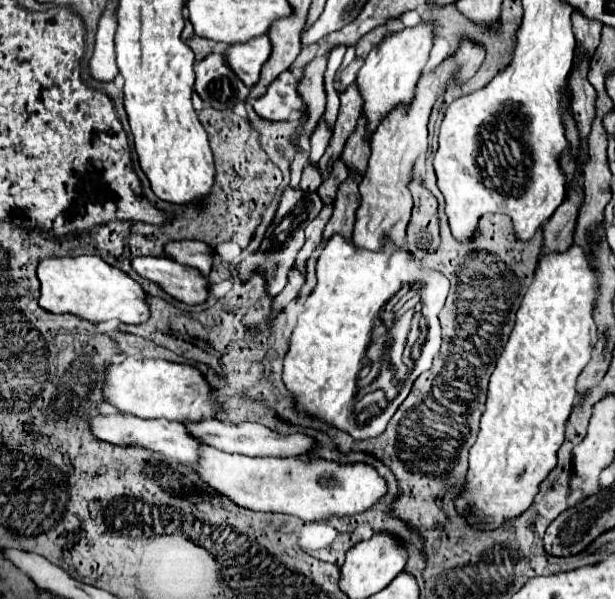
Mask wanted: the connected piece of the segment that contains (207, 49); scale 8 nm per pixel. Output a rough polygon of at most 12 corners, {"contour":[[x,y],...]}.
{"contour":[[189,20],[183,28],[183,42],[203,60],[213,52],[215,42],[199,38]]}

